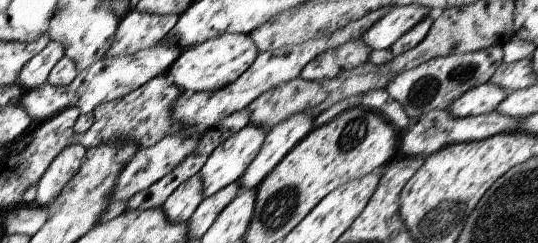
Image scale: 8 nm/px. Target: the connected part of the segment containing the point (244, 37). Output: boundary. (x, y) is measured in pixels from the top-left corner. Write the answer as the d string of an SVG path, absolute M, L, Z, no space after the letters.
M227 33L183 50L168 69L169 83L174 83L185 93L212 92L224 88L241 77L255 61L260 51L249 34Z

